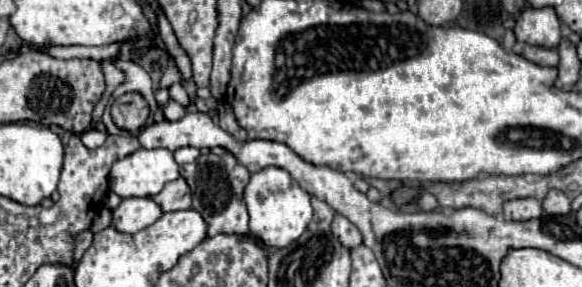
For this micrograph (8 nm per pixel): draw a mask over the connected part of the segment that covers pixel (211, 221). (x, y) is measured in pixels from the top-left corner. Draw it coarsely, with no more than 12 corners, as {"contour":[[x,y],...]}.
{"contour":[[202,153],[180,167],[190,209],[206,237],[242,235],[270,249],[248,227],[250,171],[232,153]]}

